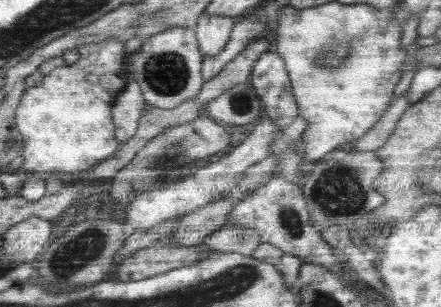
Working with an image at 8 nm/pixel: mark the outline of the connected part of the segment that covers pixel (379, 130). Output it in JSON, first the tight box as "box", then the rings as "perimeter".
{"box":[350,91,411,153],"perimeter":[[[405,91],[402,96],[398,97],[388,108],[386,114],[364,133],[362,138],[352,142],[350,153],[358,153],[364,151],[377,151],[388,140],[388,137],[394,132],[396,124],[401,120],[401,115],[411,107],[408,103],[408,91]]]}

